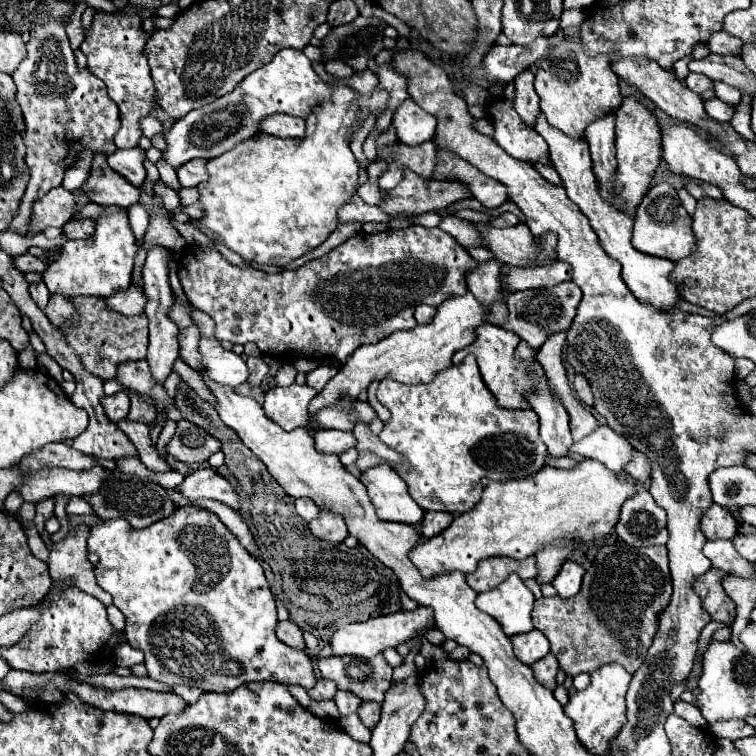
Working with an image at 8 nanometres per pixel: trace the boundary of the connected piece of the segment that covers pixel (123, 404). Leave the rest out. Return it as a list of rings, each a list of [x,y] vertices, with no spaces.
[[[117,392],[113,396],[105,396],[101,398],[101,406],[105,410],[105,416],[117,424],[119,420],[123,420],[129,412],[129,396],[125,392]]]

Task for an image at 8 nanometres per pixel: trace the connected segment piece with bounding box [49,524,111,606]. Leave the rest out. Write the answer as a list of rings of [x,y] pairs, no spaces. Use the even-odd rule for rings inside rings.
[[[79,524],[73,526],[69,536],[65,536],[61,542],[55,542],[49,556],[49,572],[53,580],[73,578],[77,588],[109,606],[111,596],[97,584],[93,564],[87,560],[87,536],[87,524]]]

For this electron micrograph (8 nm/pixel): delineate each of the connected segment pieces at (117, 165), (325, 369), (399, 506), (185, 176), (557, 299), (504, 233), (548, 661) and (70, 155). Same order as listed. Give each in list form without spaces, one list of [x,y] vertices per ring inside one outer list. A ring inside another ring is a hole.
[[[129,148],[129,150],[117,150],[113,156],[107,158],[109,166],[121,174],[127,182],[131,182],[133,186],[141,186],[147,170],[145,170],[145,150],[141,148]]]
[[[327,364],[317,366],[311,374],[307,374],[307,386],[315,388],[317,392],[321,392],[323,386],[325,386],[335,374],[337,374],[337,368],[335,368],[335,366],[327,366]]]
[[[377,464],[361,472],[361,482],[365,484],[373,506],[377,508],[379,520],[403,522],[403,524],[419,524],[423,518],[423,510],[409,496],[405,480],[389,466]]]
[[[191,160],[191,162],[183,164],[181,168],[177,168],[179,184],[183,188],[187,188],[187,186],[197,186],[197,184],[205,182],[207,180],[205,164],[207,164],[207,160]]]
[[[561,282],[553,288],[531,288],[525,292],[513,292],[509,322],[503,328],[527,340],[531,348],[541,348],[541,344],[545,344],[549,336],[565,332],[569,328],[569,324],[575,318],[579,300],[581,300],[581,290],[573,282]]]
[[[527,226],[513,228],[487,228],[481,232],[487,248],[503,264],[529,268],[537,256],[537,244]]]
[[[547,654],[545,658],[537,660],[537,662],[531,666],[531,670],[533,670],[533,676],[535,676],[535,680],[539,680],[539,682],[541,682],[545,688],[549,688],[549,690],[555,690],[555,686],[557,686],[557,682],[555,682],[555,676],[557,676],[557,672],[559,672],[557,658],[555,658],[555,656]]]
[[[49,20],[49,24],[33,28],[31,40],[27,42],[27,58],[13,74],[13,80],[17,84],[17,102],[25,118],[25,162],[31,180],[21,200],[19,214],[9,228],[25,234],[33,202],[61,184],[65,170],[77,164],[81,152],[91,150],[93,154],[109,156],[117,150],[113,136],[119,130],[119,108],[109,100],[103,80],[93,76],[87,68],[77,68],[63,22]]]

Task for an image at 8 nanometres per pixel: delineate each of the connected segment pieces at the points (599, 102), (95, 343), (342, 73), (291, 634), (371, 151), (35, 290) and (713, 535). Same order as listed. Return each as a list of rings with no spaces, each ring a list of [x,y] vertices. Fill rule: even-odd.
[[[563,40],[551,48],[535,72],[533,84],[547,122],[571,138],[585,138],[585,128],[593,120],[615,112],[623,100],[619,94],[619,78],[611,70],[609,56],[589,56],[581,48],[581,42]]]
[[[75,296],[73,304],[77,304],[77,312],[81,312],[81,324],[77,328],[69,328],[63,332],[69,346],[75,348],[83,366],[103,380],[111,380],[117,372],[117,366],[125,360],[143,360],[147,352],[147,316],[117,316],[109,312],[101,298],[95,296]]]
[[[329,60],[326,62],[325,70],[335,78],[349,78],[354,70],[343,62],[343,60]]]
[[[285,620],[285,622],[279,622],[277,624],[277,638],[295,648],[295,650],[305,650],[305,640],[303,640],[303,632],[299,630],[299,626],[295,626],[291,620]]]
[[[373,128],[373,130],[371,130],[371,134],[367,136],[365,144],[363,144],[363,152],[365,152],[365,156],[367,156],[367,160],[369,160],[369,162],[373,162],[373,158],[375,158],[375,150],[377,150],[375,140],[377,140],[377,136],[379,136],[379,134],[383,134],[383,132],[375,132],[375,128]]]
[[[41,280],[41,282],[37,282],[37,284],[29,284],[29,294],[33,296],[33,300],[35,300],[35,304],[37,306],[45,306],[47,302],[49,302],[49,290],[45,288],[45,282]]]
[[[713,504],[701,518],[701,530],[707,540],[731,540],[737,534],[737,520],[727,508]]]

